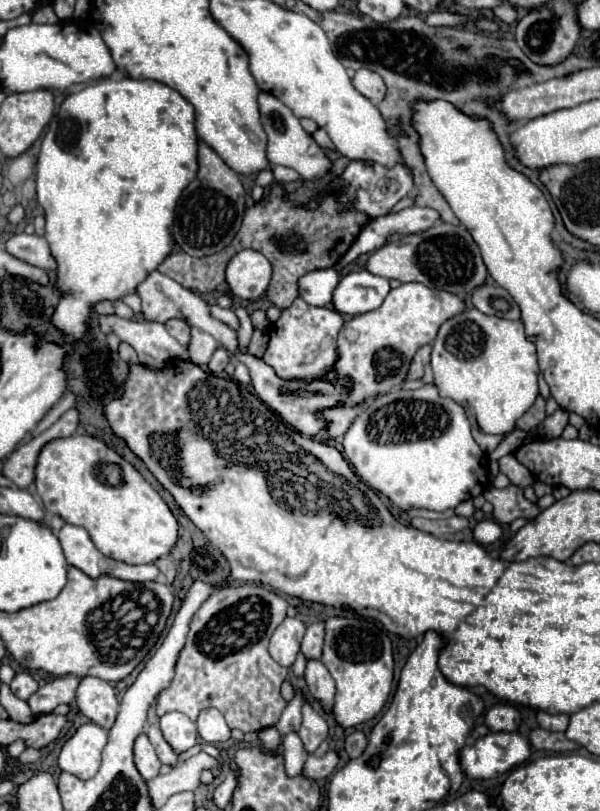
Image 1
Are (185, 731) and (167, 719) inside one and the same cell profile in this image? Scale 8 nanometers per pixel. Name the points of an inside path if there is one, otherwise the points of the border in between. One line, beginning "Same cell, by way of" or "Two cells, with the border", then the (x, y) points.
Same cell, by way of (177, 723)

